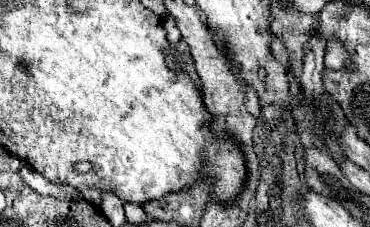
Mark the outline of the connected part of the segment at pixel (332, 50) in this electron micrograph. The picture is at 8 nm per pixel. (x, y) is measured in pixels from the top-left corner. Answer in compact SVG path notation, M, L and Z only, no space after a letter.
M328 42L324 64L326 64L326 68L332 68L332 70L340 70L344 66L350 66L348 64L348 54L338 42Z

